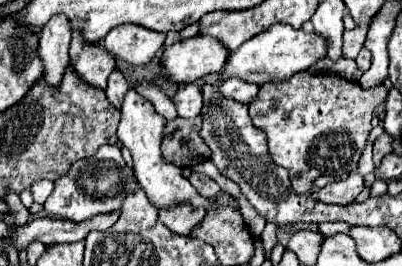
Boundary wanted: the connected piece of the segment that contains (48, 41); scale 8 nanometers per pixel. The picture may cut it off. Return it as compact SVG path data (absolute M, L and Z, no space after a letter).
M54 16L54 20L40 32L38 56L44 66L42 80L52 88L58 88L66 74L70 34L70 24L66 24L64 16Z

